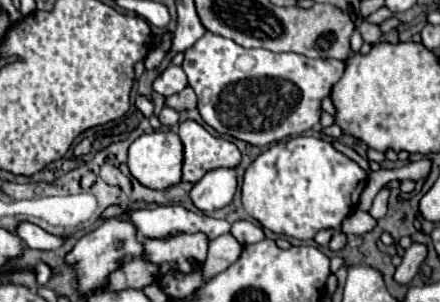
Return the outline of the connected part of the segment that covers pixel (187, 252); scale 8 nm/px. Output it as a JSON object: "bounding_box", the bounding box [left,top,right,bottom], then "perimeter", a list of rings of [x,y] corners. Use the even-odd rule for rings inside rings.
{"bounding_box":[144,232,208,272],"perimeter":[[[194,232],[192,236],[172,236],[172,240],[144,240],[144,260],[152,260],[152,264],[180,264],[184,272],[188,272],[188,256],[192,260],[206,262],[208,254],[208,236],[200,236]]]}

